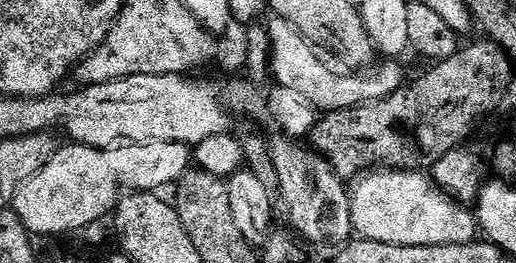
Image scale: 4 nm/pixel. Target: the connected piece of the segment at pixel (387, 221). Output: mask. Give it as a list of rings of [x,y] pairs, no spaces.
[[[388,168],[371,171],[360,176],[350,186],[349,192],[351,224],[362,240],[413,247],[469,243],[476,240],[476,214],[468,206],[460,205],[455,198],[448,197],[426,172]]]

